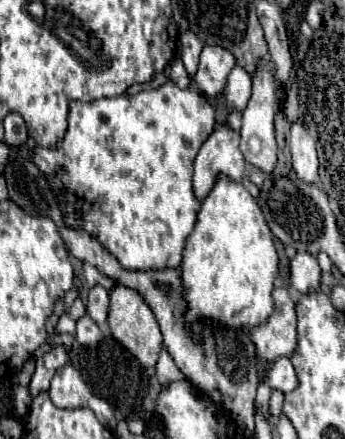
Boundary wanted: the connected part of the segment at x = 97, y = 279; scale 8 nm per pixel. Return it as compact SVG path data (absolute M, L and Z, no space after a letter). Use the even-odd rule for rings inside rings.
M84 263L84 279L86 279L88 287L92 287L92 285L102 285L102 287L106 287L108 291L114 287L114 281L112 281L112 279L108 279L104 273L100 273L94 265L86 265L86 263Z

